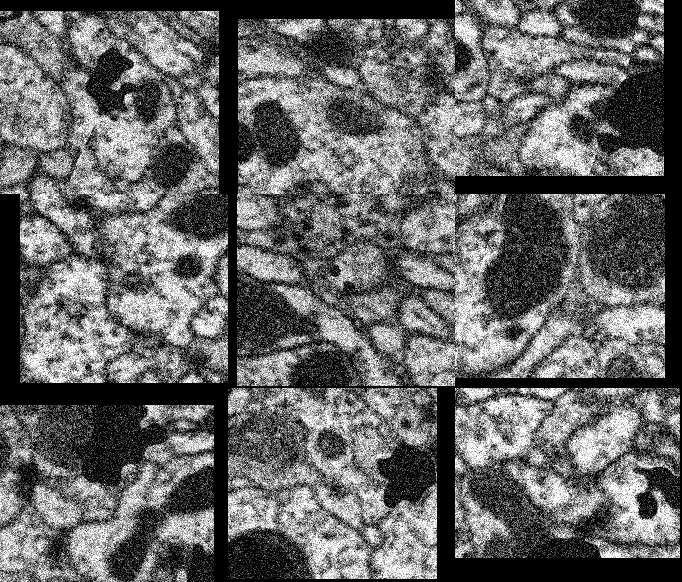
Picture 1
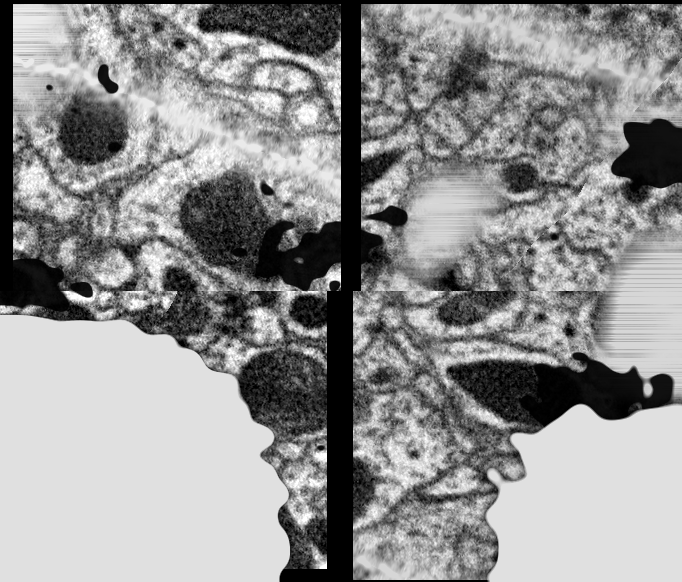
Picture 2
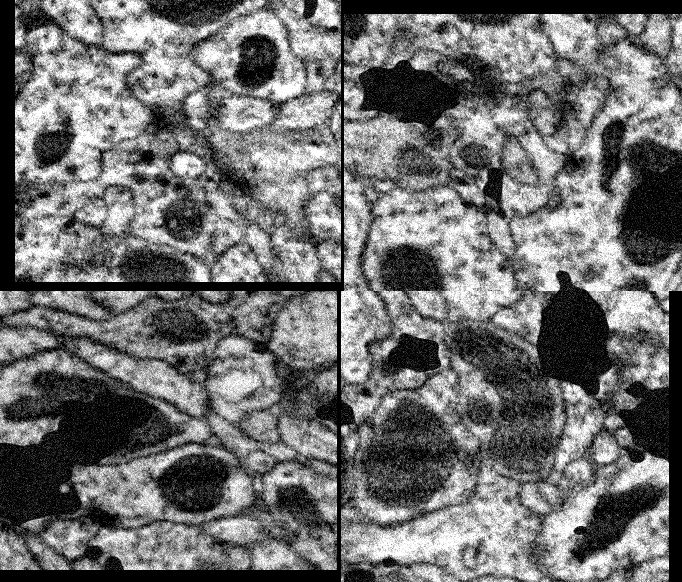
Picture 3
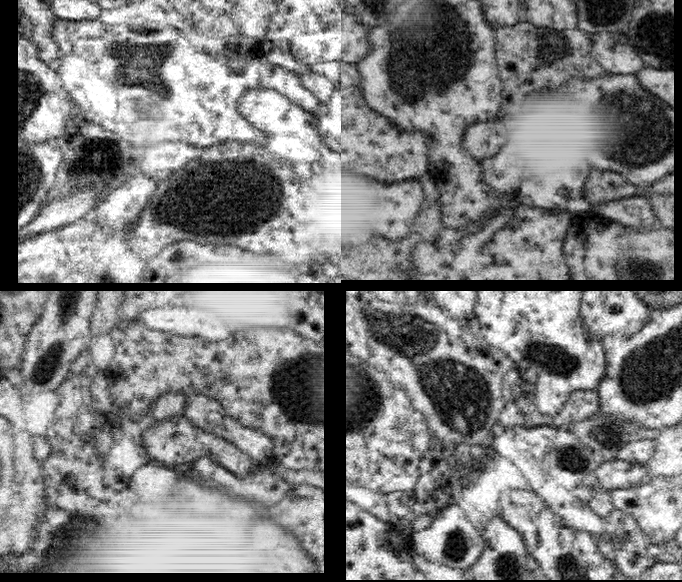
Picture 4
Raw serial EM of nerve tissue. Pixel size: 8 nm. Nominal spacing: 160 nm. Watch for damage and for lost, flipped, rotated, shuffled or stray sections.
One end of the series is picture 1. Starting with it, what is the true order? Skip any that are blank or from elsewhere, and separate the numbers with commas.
1, 3, 2, 4

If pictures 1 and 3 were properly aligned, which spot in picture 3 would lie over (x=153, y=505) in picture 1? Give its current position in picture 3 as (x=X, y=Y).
(x=603, y=509)

